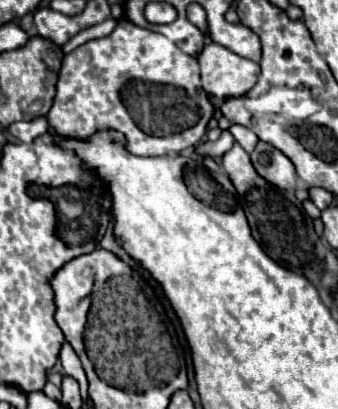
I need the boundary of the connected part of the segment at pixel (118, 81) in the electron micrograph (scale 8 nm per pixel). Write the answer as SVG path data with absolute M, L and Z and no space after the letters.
M120 19L108 37L88 41L64 55L56 89L54 105L46 117L56 135L86 141L98 131L120 131L126 137L126 151L138 157L160 157L194 147L208 131L208 123L216 111L202 89L198 59L182 53L168 37L142 29L128 19Z

